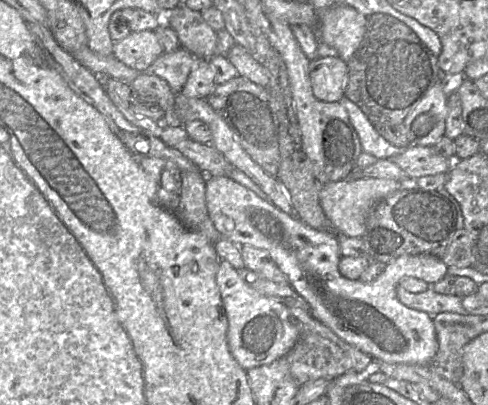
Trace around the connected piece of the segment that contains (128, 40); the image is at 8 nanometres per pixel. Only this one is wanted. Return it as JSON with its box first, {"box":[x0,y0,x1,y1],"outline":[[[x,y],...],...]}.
{"box":[113,30,164,72],"outline":[[[155,30],[132,31],[113,44],[113,55],[140,72],[149,71],[154,61],[164,53]]]}

